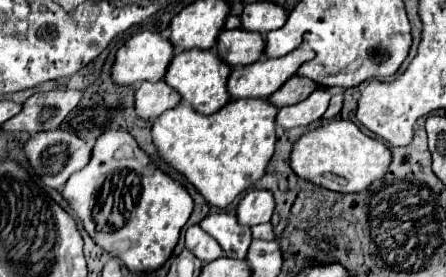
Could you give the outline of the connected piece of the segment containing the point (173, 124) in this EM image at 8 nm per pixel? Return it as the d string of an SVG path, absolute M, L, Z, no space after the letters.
M235 99L221 111L205 117L191 105L179 103L153 123L153 143L159 155L187 177L207 203L223 209L265 173L275 151L277 111L267 99Z

